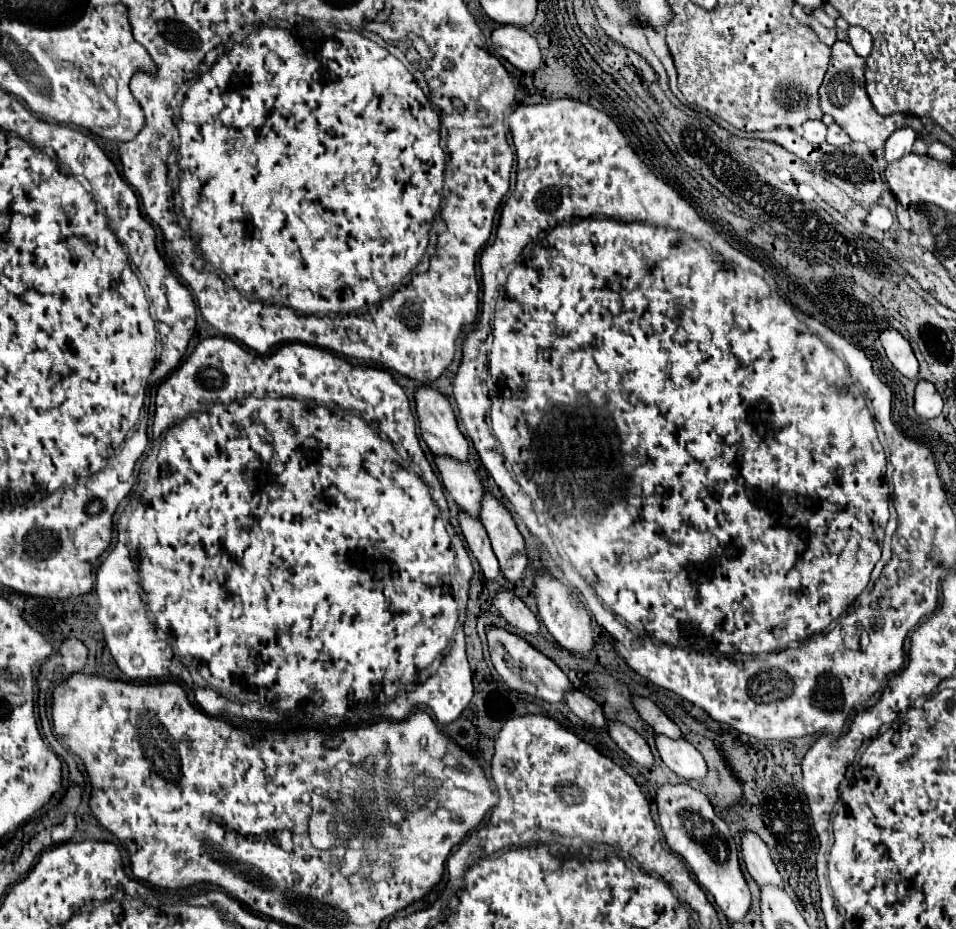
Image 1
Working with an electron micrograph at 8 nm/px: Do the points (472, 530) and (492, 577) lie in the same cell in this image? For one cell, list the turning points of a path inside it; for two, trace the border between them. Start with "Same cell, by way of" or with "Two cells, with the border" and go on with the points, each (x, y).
Same cell, by way of (481, 556)

